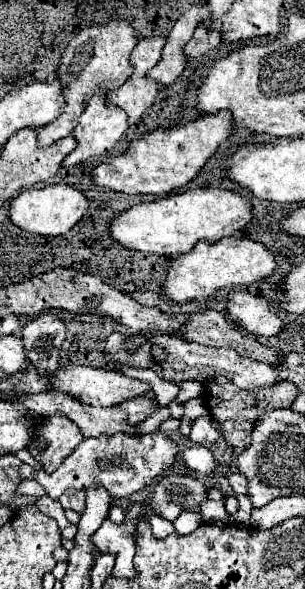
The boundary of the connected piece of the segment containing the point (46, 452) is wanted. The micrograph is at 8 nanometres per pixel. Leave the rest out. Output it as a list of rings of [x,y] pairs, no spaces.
[[[51,415],[45,417],[45,423],[37,425],[35,439],[29,445],[29,453],[43,465],[47,473],[53,473],[81,441],[81,431],[77,431],[77,427],[69,423],[69,419],[65,419],[63,415]]]

